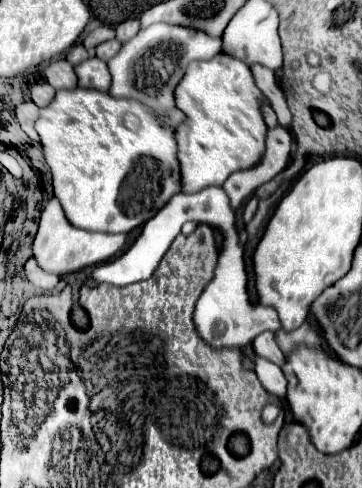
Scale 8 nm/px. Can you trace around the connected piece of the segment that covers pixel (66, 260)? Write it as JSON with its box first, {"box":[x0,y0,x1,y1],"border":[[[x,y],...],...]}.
{"box":[34,198,128,276],"border":[[[52,198],[40,216],[40,228],[38,228],[38,234],[34,238],[34,258],[38,260],[38,264],[46,272],[54,272],[54,274],[62,276],[62,274],[70,274],[70,272],[82,270],[86,266],[108,262],[116,256],[120,256],[118,252],[124,250],[126,240],[128,240],[128,234],[88,232],[88,230],[70,226],[58,198]]]}

